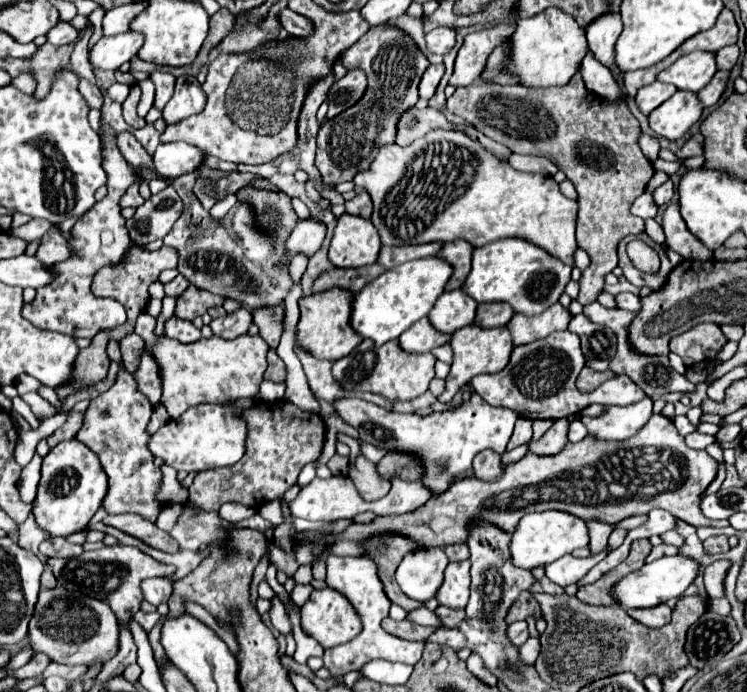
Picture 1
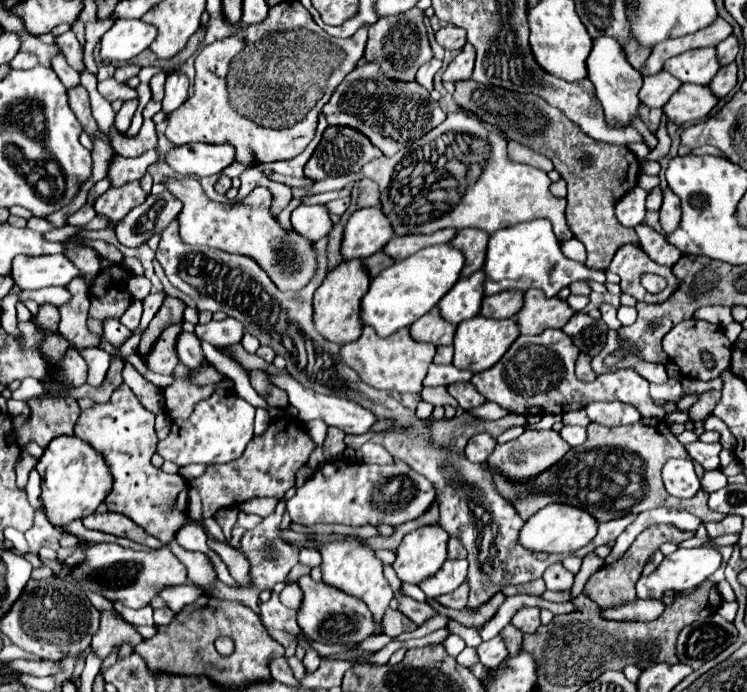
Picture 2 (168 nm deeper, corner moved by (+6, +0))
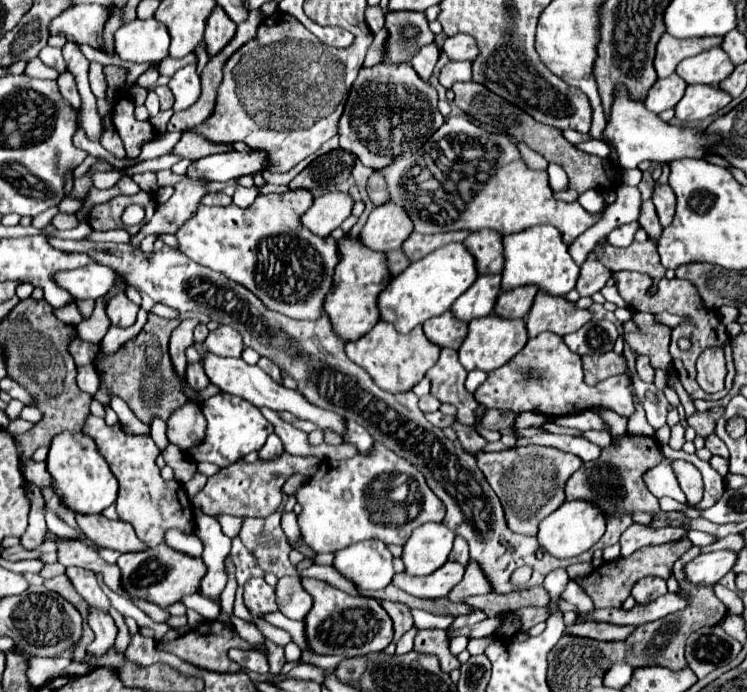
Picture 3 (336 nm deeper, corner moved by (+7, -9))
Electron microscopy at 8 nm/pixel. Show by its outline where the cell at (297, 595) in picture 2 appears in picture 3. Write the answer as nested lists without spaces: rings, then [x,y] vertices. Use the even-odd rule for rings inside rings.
[[[283,577],[277,587],[279,611],[289,619],[303,619],[311,611],[311,595],[301,587],[299,577]]]

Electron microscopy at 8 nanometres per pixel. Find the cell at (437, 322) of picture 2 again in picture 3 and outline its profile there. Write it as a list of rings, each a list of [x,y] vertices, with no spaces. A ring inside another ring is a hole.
[[[449,311],[443,313],[443,317],[431,317],[431,321],[423,323],[423,331],[427,339],[441,349],[459,349],[467,335],[467,323],[455,319]]]

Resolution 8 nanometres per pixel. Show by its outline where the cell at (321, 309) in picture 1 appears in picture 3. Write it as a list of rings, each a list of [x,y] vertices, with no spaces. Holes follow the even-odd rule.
[[[343,237],[339,241],[339,249],[341,249],[343,257],[335,267],[331,293],[327,293],[327,297],[325,297],[323,311],[327,313],[337,337],[345,343],[351,343],[351,341],[361,339],[379,321],[377,295],[387,285],[389,273],[387,273],[385,255],[375,253],[371,249],[363,249],[363,245],[359,245],[357,239],[349,241]]]

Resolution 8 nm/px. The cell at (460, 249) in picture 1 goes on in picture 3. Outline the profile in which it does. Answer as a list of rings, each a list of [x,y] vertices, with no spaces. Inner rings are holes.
[[[489,229],[475,231],[463,241],[463,245],[475,257],[479,275],[499,273],[499,269],[503,269],[503,245],[499,245],[499,241],[501,233],[491,233]]]

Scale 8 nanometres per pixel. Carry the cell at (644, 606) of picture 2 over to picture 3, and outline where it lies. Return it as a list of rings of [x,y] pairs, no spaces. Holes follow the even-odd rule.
[[[579,623],[565,629],[565,633],[579,635],[579,637],[591,637],[597,641],[621,641],[627,635],[631,635],[635,627],[631,625],[613,625],[613,623]]]

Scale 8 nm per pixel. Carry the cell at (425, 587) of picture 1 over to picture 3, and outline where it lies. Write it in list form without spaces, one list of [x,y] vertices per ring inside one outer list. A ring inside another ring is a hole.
[[[441,523],[421,525],[403,545],[405,573],[421,577],[437,571],[449,557],[455,533]]]

